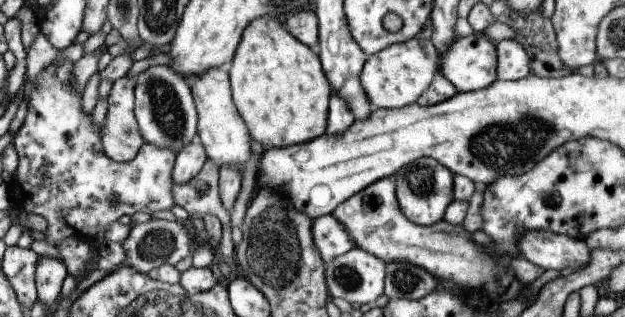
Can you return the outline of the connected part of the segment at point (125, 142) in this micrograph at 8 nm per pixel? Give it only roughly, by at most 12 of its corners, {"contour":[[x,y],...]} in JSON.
{"contour":[[135,77],[111,84],[99,128],[103,153],[131,161],[143,143],[133,113]]}

